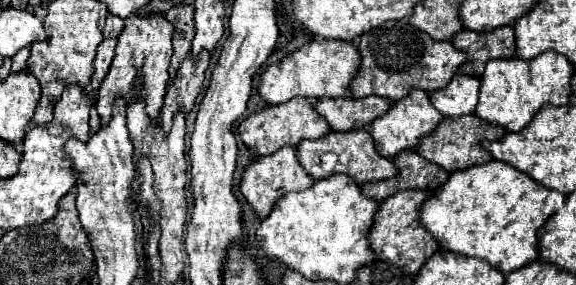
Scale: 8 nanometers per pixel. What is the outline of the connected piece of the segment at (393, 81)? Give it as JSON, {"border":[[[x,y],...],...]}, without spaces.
{"border":[[[391,20],[379,28],[365,32],[357,50],[361,54],[361,64],[349,86],[353,98],[375,94],[397,100],[405,98],[407,90],[411,88],[421,88],[429,92],[441,90],[457,72],[457,68],[467,60],[463,58],[463,52],[459,52],[451,42],[433,40],[429,34],[411,28],[407,20]]]}

